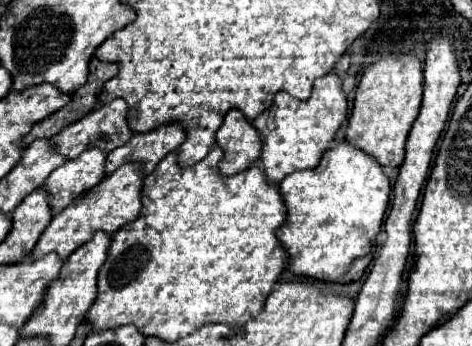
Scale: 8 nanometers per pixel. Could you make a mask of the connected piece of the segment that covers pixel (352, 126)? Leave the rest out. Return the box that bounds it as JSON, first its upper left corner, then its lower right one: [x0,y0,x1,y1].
[345,54,423,166]

